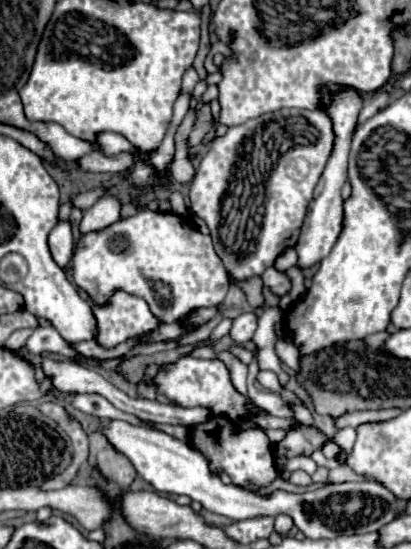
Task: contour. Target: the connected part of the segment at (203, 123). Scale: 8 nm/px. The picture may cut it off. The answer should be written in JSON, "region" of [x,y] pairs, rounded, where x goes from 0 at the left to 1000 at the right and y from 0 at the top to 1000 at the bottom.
{"region":[[[496,191],[496,195],[487,195],[477,228],[472,228],[472,235],[467,235],[462,250],[457,250],[457,271],[467,271],[472,264],[482,264],[491,257],[491,250],[506,242],[511,231],[516,231],[516,224],[511,224],[511,195]]]}

